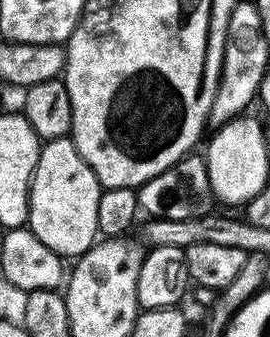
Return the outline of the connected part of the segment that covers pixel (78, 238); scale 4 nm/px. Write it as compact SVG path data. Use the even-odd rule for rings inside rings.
M69 137L51 138L38 151L38 163L34 169L34 179L30 182L30 229L48 248L63 256L81 256L95 245L99 237L96 211L100 205L103 187L98 182L92 168L80 156Z

